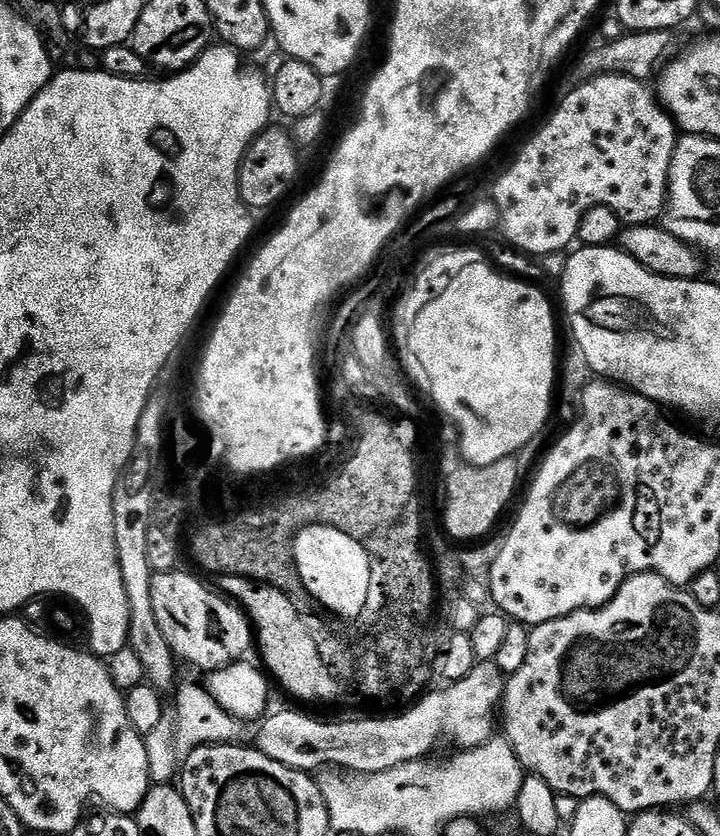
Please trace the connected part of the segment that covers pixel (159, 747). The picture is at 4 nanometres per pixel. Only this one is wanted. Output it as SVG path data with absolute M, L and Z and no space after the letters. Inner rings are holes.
M181 683L175 689L176 705L171 705L170 711L154 726L154 730L147 733L144 745L146 746L146 758L148 759L148 777L152 784L172 784L177 779L178 773L184 763L184 759L196 748L203 744L231 744L239 741L241 721L232 716L222 706L218 706L207 689L196 684Z

